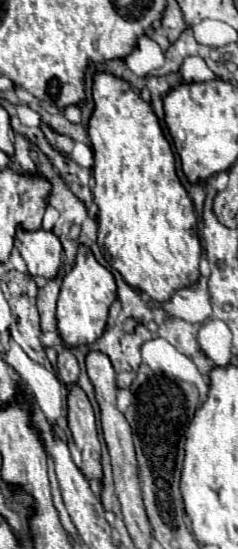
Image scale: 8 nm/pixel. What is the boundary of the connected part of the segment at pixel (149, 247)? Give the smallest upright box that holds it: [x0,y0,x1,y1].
[88,71,200,301]

